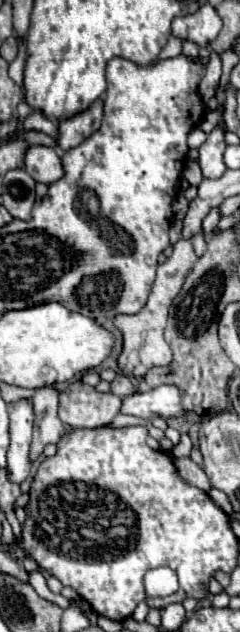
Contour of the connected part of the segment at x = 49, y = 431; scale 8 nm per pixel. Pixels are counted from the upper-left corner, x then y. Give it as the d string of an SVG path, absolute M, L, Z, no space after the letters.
M44 386L44 388L38 388L34 398L32 398L32 404L34 404L34 414L36 414L36 420L34 420L34 440L32 440L32 448L30 448L30 460L36 460L44 446L46 444L56 444L60 442L62 436L70 434L70 426L66 426L56 410L58 410L58 390L52 388L52 386Z

